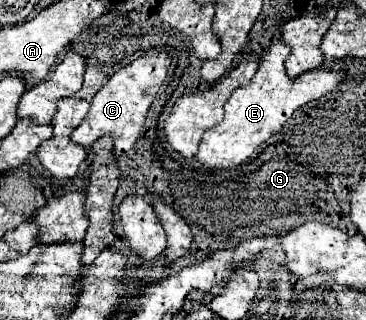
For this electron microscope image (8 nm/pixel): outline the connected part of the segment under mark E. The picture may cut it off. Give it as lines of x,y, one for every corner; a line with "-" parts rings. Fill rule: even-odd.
276,41
264,59
260,61
260,67
252,81
232,93
228,103
224,105
224,119
208,129
200,141
200,149
196,155
196,161
202,166
214,167
214,169
228,169
228,167
238,167
242,165
258,145
268,141
274,133
280,131
280,127
288,121
288,117
302,105
320,99
328,91
336,89
346,73
342,71
313,69
304,73
302,77
288,79
284,71
284,59
288,57
290,47
284,45
282,41

